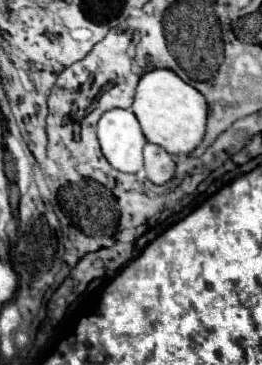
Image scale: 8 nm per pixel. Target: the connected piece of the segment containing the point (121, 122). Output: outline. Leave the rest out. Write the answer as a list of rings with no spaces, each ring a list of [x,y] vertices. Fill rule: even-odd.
[[[111,109],[99,119],[97,127],[99,135],[99,145],[105,155],[105,159],[115,167],[117,171],[123,173],[139,173],[143,169],[143,145],[147,143],[145,135],[141,133],[139,121],[131,109]]]

